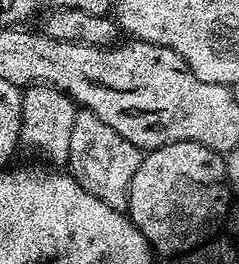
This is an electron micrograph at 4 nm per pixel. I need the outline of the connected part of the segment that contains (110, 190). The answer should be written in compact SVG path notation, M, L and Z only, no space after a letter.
M78 110L75 125L71 125L67 171L83 190L99 197L99 201L107 205L118 209L128 208L131 177L135 177L135 169L139 169L142 158L142 148L131 145L131 141L115 133L111 125L103 125L93 111Z

